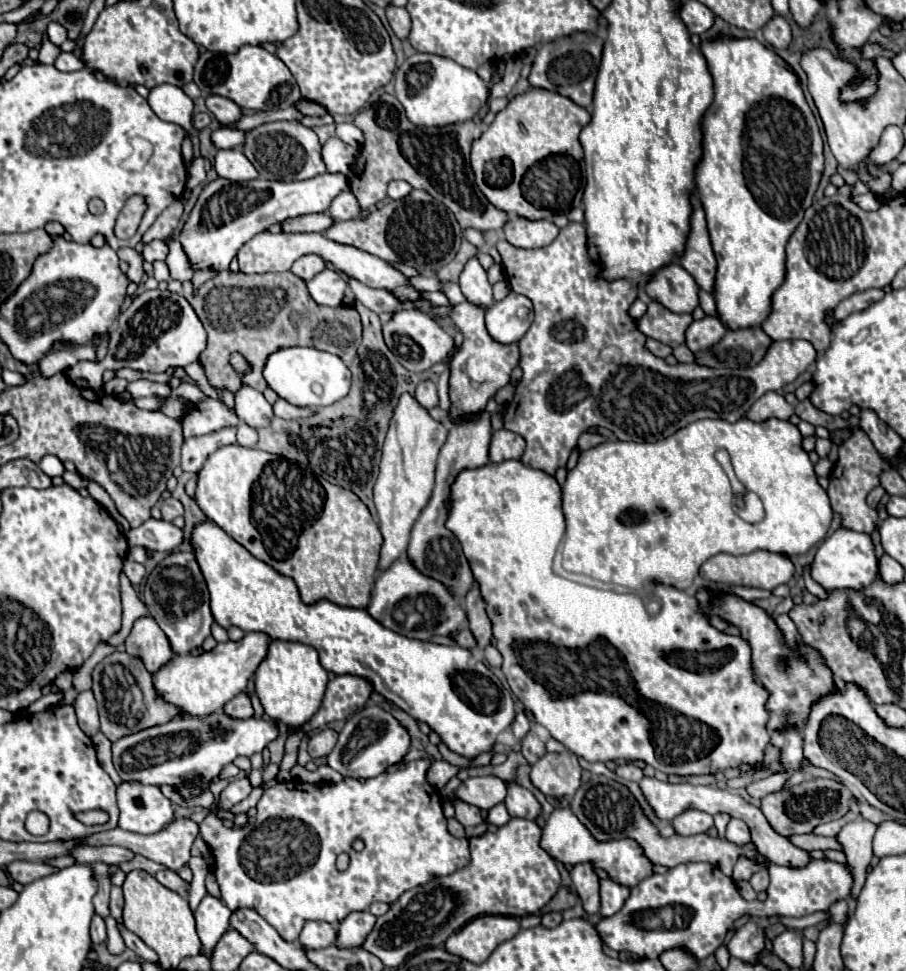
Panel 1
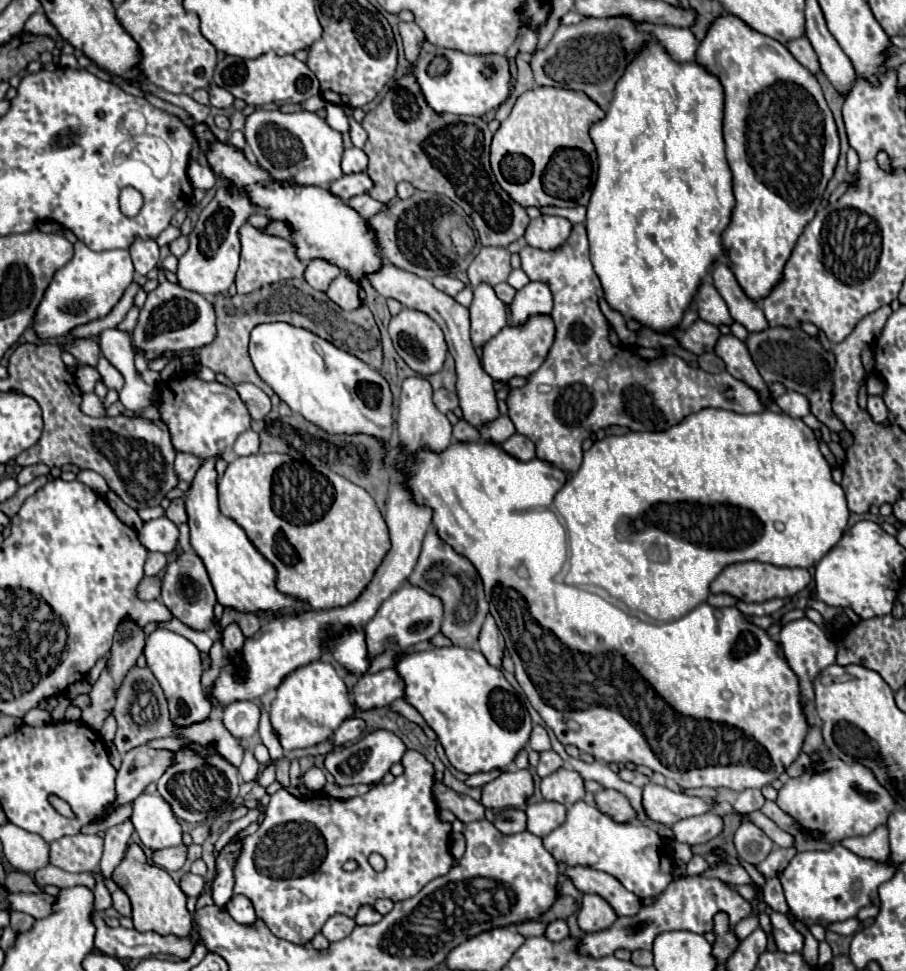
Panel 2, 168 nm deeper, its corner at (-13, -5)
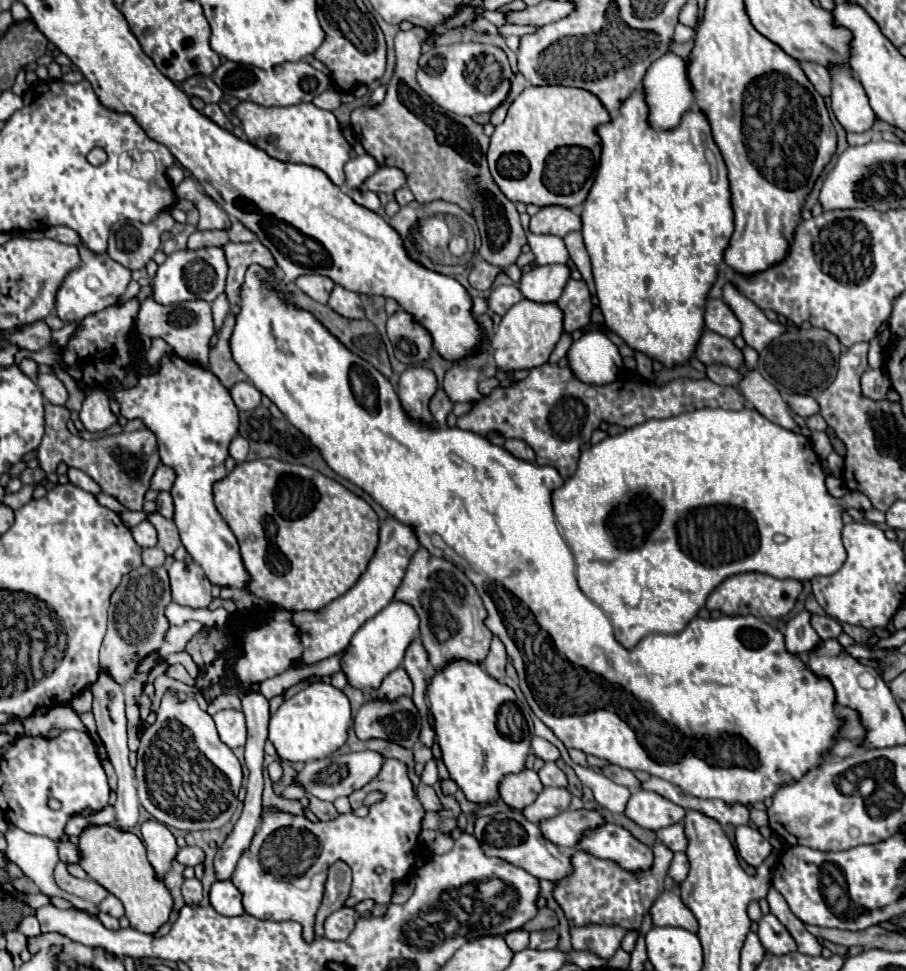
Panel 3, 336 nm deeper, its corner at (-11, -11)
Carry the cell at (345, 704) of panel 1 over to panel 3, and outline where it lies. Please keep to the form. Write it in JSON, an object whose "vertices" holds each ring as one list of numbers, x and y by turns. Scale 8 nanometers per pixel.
{"vertices":[[396,668,382,680,378,688,370,690,372,700,398,700,402,696,412,696,412,682,404,668]]}

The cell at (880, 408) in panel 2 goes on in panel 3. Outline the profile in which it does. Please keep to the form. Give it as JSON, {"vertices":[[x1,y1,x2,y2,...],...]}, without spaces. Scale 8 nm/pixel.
{"vertices":[[868,370,862,376,862,394,872,400,882,400,886,390,890,388,890,380,884,370]]}

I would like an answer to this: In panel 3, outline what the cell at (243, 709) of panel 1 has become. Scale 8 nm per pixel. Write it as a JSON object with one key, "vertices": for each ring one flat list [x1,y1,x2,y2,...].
{"vertices":[[220,710,214,714,214,722,220,740,228,748,238,748,246,744,246,720,240,710]]}

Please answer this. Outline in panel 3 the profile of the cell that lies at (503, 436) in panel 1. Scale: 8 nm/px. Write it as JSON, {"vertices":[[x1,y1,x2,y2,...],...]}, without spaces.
{"vertices":[[506,440,506,442,504,442,504,448,506,448,510,454,514,454,514,456,518,456,518,458,522,458,522,460,534,462,534,450,532,450,526,442,522,442,522,440]]}

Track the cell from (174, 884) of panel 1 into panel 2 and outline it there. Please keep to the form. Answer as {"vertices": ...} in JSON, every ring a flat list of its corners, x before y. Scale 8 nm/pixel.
{"vertices":[[186,872,186,874,182,876,182,880,180,880,180,888,182,888,182,892,184,892,186,896,194,896,194,898,196,898,196,896,202,892,202,888,204,888,204,878]]}

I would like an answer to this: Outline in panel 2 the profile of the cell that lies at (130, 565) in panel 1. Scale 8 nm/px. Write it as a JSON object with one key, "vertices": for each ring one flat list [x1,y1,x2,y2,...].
{"vertices":[[148,552,146,564,144,564,144,574,146,574,146,576,156,576,156,574,160,574,160,572,166,568,166,564,168,564,166,554]]}

